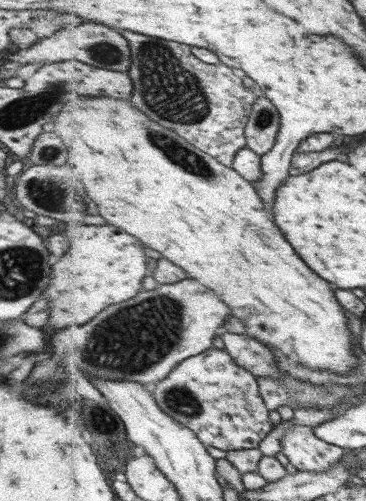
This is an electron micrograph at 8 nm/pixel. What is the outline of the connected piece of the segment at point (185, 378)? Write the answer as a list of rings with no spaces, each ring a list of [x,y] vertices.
[[[212,348],[203,354],[186,359],[168,375],[168,378],[157,383],[153,392],[160,408],[172,418],[176,418],[180,424],[194,430],[202,444],[226,452],[259,447],[275,428],[270,421],[270,409],[260,392],[258,377],[236,363],[225,349]]]

